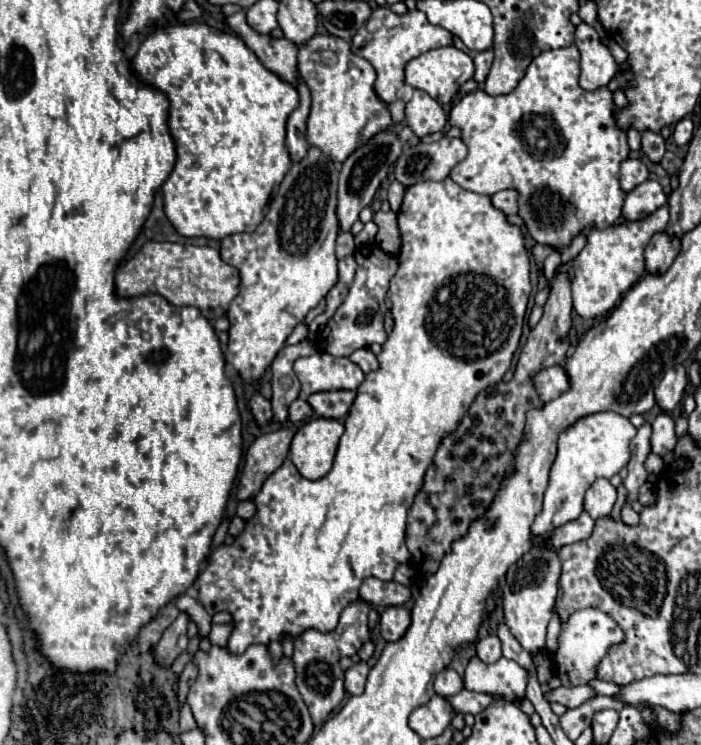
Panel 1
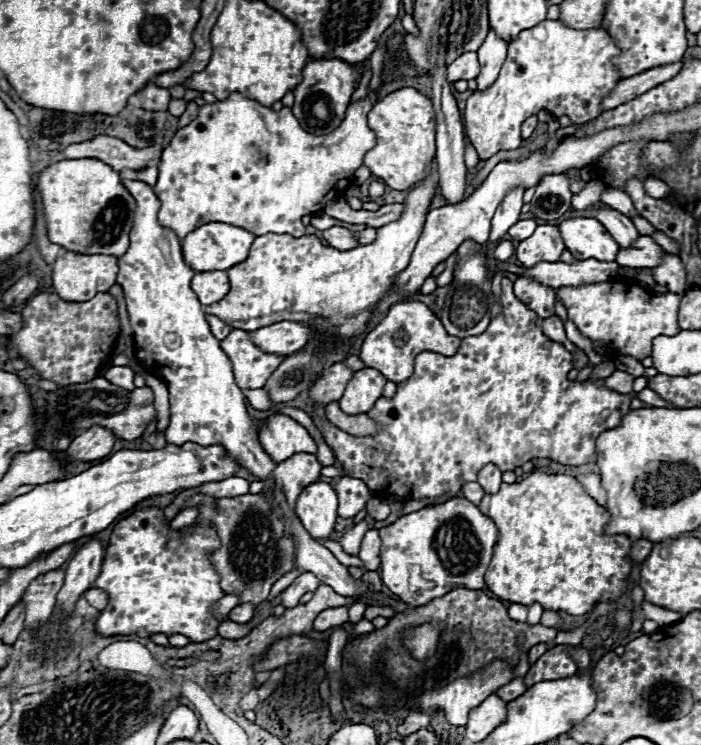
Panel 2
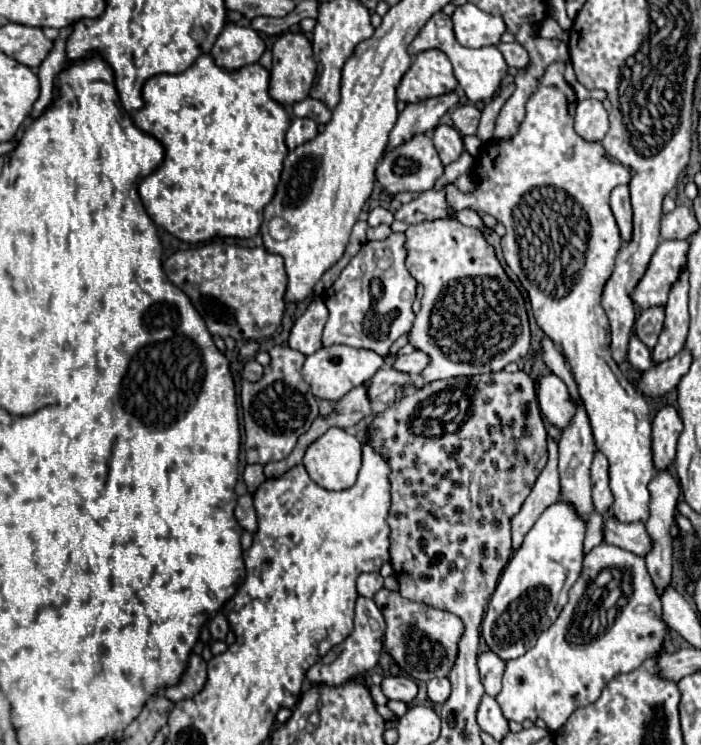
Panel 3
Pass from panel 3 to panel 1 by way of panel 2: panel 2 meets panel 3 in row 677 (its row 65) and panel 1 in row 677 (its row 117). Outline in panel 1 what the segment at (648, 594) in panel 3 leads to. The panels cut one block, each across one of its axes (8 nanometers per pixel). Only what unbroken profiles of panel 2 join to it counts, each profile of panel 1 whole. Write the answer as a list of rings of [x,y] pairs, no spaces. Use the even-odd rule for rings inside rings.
[[[594,608],[576,610],[562,624],[562,630],[558,636],[558,650],[552,652],[554,672],[558,678],[562,674],[566,674],[570,678],[572,686],[588,684],[590,680],[598,678],[596,676],[598,662],[602,662],[602,658],[608,654],[608,650],[612,646],[618,646],[624,640],[626,640],[626,636],[622,634],[622,628],[618,626],[618,622],[614,622],[614,618],[610,618],[610,614],[602,614],[602,610],[594,610]],[[472,658],[464,676],[464,686],[472,692],[490,694],[506,702],[520,702],[526,696],[526,682],[530,674],[526,674],[526,668],[508,658],[500,658],[494,664],[484,664],[478,658]]]

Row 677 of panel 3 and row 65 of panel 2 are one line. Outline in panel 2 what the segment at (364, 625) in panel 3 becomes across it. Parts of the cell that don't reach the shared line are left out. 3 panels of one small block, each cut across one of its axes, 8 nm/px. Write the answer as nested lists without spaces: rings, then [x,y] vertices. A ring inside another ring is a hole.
[[[322,58],[322,60],[312,60],[304,68],[304,80],[294,88],[294,116],[298,122],[312,134],[326,134],[344,120],[344,112],[348,108],[350,96],[356,88],[356,80],[360,78],[360,72],[354,64],[348,64],[338,58]]]

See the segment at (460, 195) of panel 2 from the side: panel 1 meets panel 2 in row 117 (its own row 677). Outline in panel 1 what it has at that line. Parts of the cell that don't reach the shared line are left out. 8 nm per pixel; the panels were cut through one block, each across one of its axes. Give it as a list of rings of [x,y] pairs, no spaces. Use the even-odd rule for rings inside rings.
[[[442,670],[434,680],[434,690],[440,696],[454,696],[462,690],[462,678],[456,674],[456,670]]]

